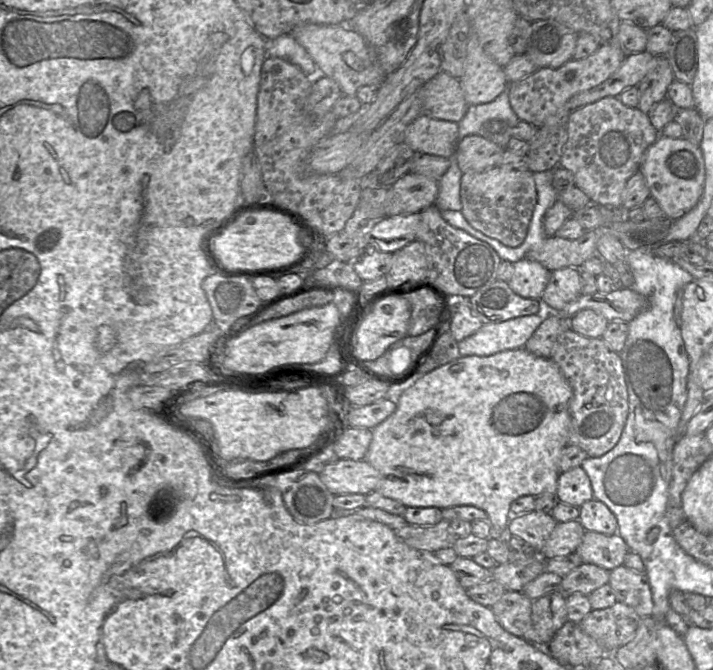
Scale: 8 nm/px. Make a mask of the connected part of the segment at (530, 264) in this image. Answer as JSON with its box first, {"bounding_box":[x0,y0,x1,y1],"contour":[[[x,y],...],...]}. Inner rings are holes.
{"bounding_box":[507,258,551,299],"contour":[[[527,258],[515,262],[513,266],[513,276],[507,282],[509,287],[523,298],[540,299],[551,272],[539,262]]]}

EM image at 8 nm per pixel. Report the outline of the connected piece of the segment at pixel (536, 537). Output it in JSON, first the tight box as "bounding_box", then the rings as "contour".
{"bounding_box":[507,510,557,551],"contour":[[[534,510],[511,515],[507,535],[514,535],[526,541],[534,551],[540,551],[557,525],[551,513]]]}

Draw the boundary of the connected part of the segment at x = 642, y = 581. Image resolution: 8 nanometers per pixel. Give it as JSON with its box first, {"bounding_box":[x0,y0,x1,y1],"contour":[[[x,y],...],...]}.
{"bounding_box":[609,565,653,617],"contour":[[[621,565],[610,571],[609,584],[618,602],[632,607],[640,617],[652,616],[653,599],[646,573]]]}

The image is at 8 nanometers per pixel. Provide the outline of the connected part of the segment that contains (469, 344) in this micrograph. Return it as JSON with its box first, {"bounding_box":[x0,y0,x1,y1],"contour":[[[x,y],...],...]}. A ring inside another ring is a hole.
{"bounding_box":[458,311,548,356],"contour":[[[543,311],[503,322],[483,324],[477,332],[458,342],[460,355],[491,356],[498,352],[523,348],[548,317],[547,313]]]}

